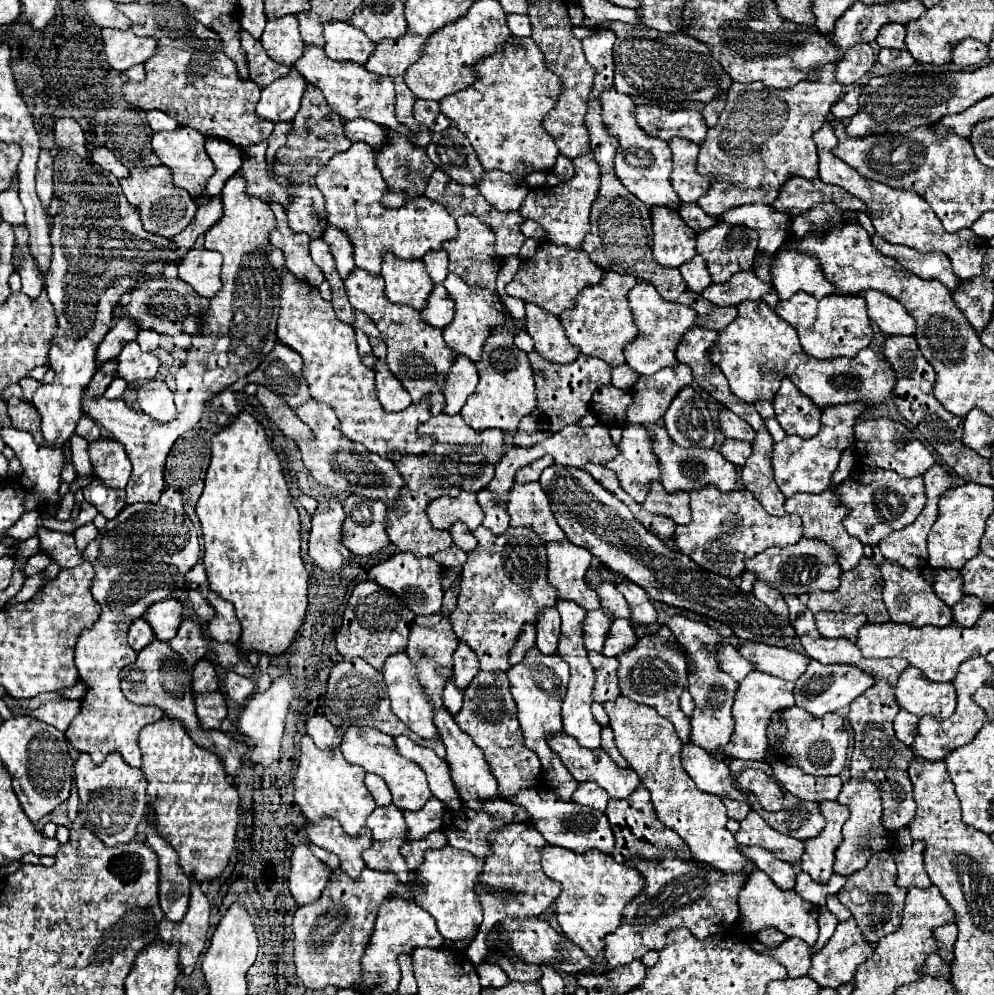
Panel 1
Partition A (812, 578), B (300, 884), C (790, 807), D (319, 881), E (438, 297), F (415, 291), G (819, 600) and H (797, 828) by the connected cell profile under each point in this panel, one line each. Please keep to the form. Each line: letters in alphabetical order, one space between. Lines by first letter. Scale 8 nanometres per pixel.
A
B D
C H
E
F
G

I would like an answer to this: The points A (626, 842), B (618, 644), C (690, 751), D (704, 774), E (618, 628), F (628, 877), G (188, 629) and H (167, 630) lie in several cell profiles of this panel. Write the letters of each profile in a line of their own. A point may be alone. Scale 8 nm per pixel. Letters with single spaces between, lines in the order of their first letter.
A
B E
C D
F
G
H

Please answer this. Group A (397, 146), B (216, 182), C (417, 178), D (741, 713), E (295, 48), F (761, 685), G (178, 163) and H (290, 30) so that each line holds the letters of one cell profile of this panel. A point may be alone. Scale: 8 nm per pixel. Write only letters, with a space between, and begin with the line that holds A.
A C
B
D F
E H
G

